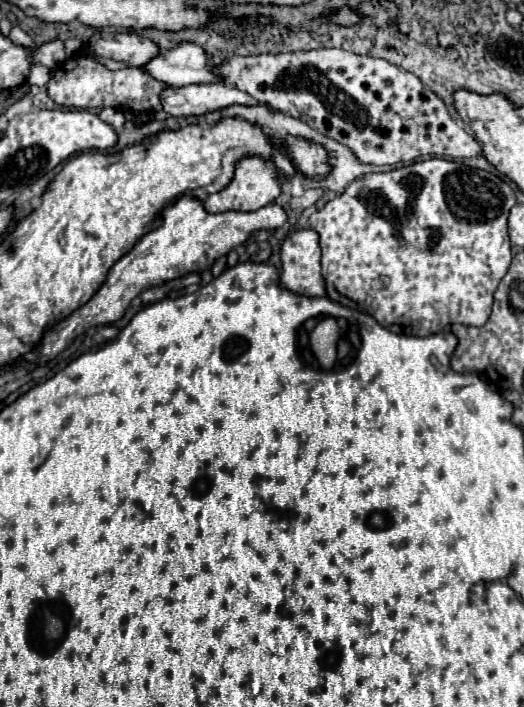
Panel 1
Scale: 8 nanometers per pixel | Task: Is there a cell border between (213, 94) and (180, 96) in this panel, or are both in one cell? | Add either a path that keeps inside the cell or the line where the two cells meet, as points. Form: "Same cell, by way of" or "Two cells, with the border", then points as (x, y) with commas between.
Same cell, by way of (211, 97), (185, 91)

